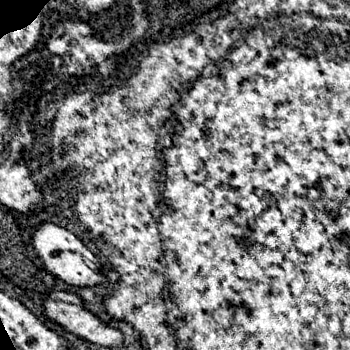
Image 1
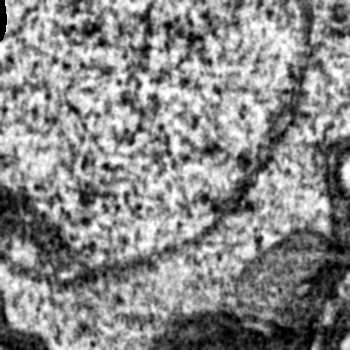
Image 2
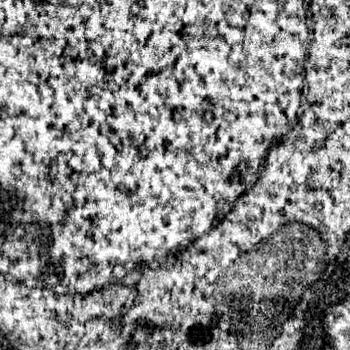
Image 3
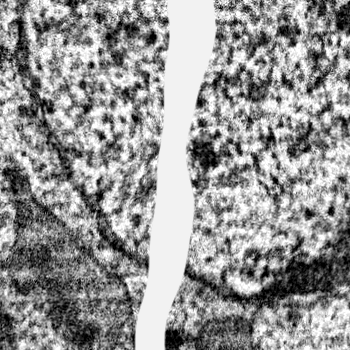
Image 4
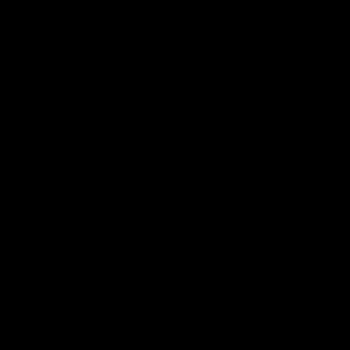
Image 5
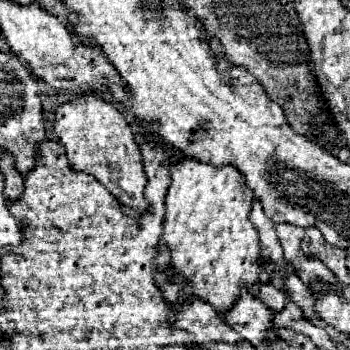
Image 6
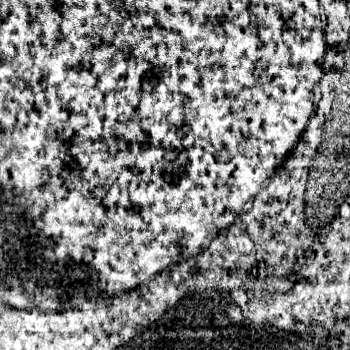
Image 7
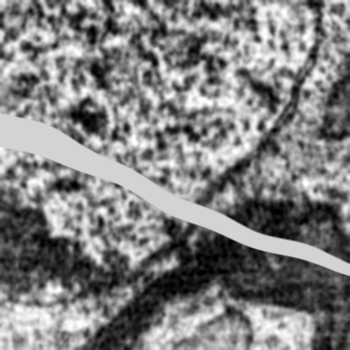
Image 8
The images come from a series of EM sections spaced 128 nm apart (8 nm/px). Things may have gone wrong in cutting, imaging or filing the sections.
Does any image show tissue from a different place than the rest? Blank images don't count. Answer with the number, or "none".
6

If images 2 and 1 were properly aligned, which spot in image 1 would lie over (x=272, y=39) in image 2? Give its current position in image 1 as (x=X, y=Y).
(x=196, y=330)

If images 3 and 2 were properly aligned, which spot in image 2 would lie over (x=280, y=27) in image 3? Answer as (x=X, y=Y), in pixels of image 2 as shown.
(x=289, y=25)

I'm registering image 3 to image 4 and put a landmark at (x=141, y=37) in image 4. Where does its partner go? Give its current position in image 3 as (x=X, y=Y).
(x=198, y=32)

